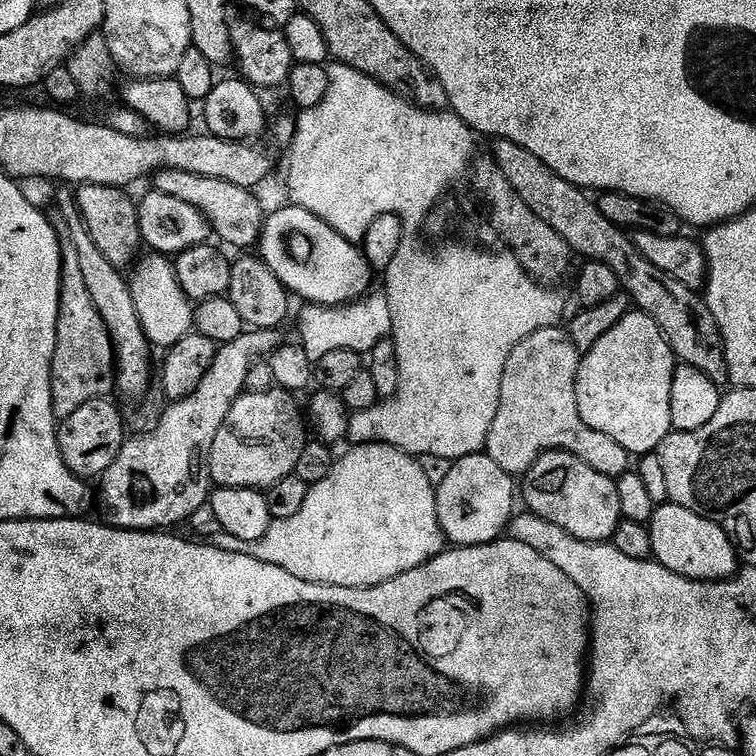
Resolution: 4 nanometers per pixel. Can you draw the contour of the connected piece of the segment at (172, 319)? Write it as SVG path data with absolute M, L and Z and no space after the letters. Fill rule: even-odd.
M151 253L148 256L143 257L133 271L135 274L130 280L131 294L149 343L157 349L160 347L161 350L167 350L182 338L191 335L195 327L194 306L177 280L173 261L159 253Z

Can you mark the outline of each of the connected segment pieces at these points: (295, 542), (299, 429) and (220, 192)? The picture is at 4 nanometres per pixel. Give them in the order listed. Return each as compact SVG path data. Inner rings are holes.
M357 444L347 449L344 457L333 463L330 474L322 482L311 485L306 503L294 518L273 520L258 542L247 544L230 534L217 531L210 542L227 552L241 552L270 562L302 582L314 582L339 588L373 588L396 580L410 570L422 567L445 551L444 531L440 528L436 513L436 489L434 480L424 473L419 459L407 452L385 444Z
M281 388L264 394L246 392L236 400L214 438L210 454L208 475L216 488L267 490L295 473L308 434L303 413L300 414L294 400L291 393Z
M166 168L162 172L155 173L155 191L166 194L170 198L178 198L178 202L187 202L194 206L208 220L211 231L216 232L228 244L233 244L240 250L257 243L261 233L266 227L266 215L259 208L255 191L234 186L234 182L222 182L218 178L202 178L198 174L186 174L182 170Z

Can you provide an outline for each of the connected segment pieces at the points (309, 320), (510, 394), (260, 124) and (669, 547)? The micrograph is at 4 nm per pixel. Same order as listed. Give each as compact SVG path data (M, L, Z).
M374 292L350 304L326 308L323 305L305 305L298 320L300 345L312 364L318 363L334 350L348 349L359 354L366 354L370 349L385 339L380 332L380 324L386 317L380 312L381 293Z
M559 327L538 330L530 334L510 354L506 362L506 370L502 374L502 394L498 402L498 414L494 418L494 426L490 426L486 455L494 458L502 470L509 472L513 478L520 478L532 468L533 462L545 452L569 452L576 459L586 462L598 474L610 477L621 476L629 471L630 454L614 442L614 438L606 438L606 434L598 434L598 430L590 430L576 409L576 371L580 368L581 353L577 352L571 340Z
M191 47L186 54L182 54L182 62L174 78L193 102L204 100L209 95L204 120L208 123L207 131L211 135L237 142L255 141L257 139L255 136L264 128L264 108L256 97L259 96L257 89L243 79L235 78L236 80L222 81L212 92L212 72L214 72L214 65L206 62L206 58L202 58L197 48Z
M674 503L659 505L650 521L652 529L652 555L657 564L674 574L684 576L687 580L703 580L705 582L721 582L730 580L738 571L738 553L732 545L731 538L714 522L686 510Z

